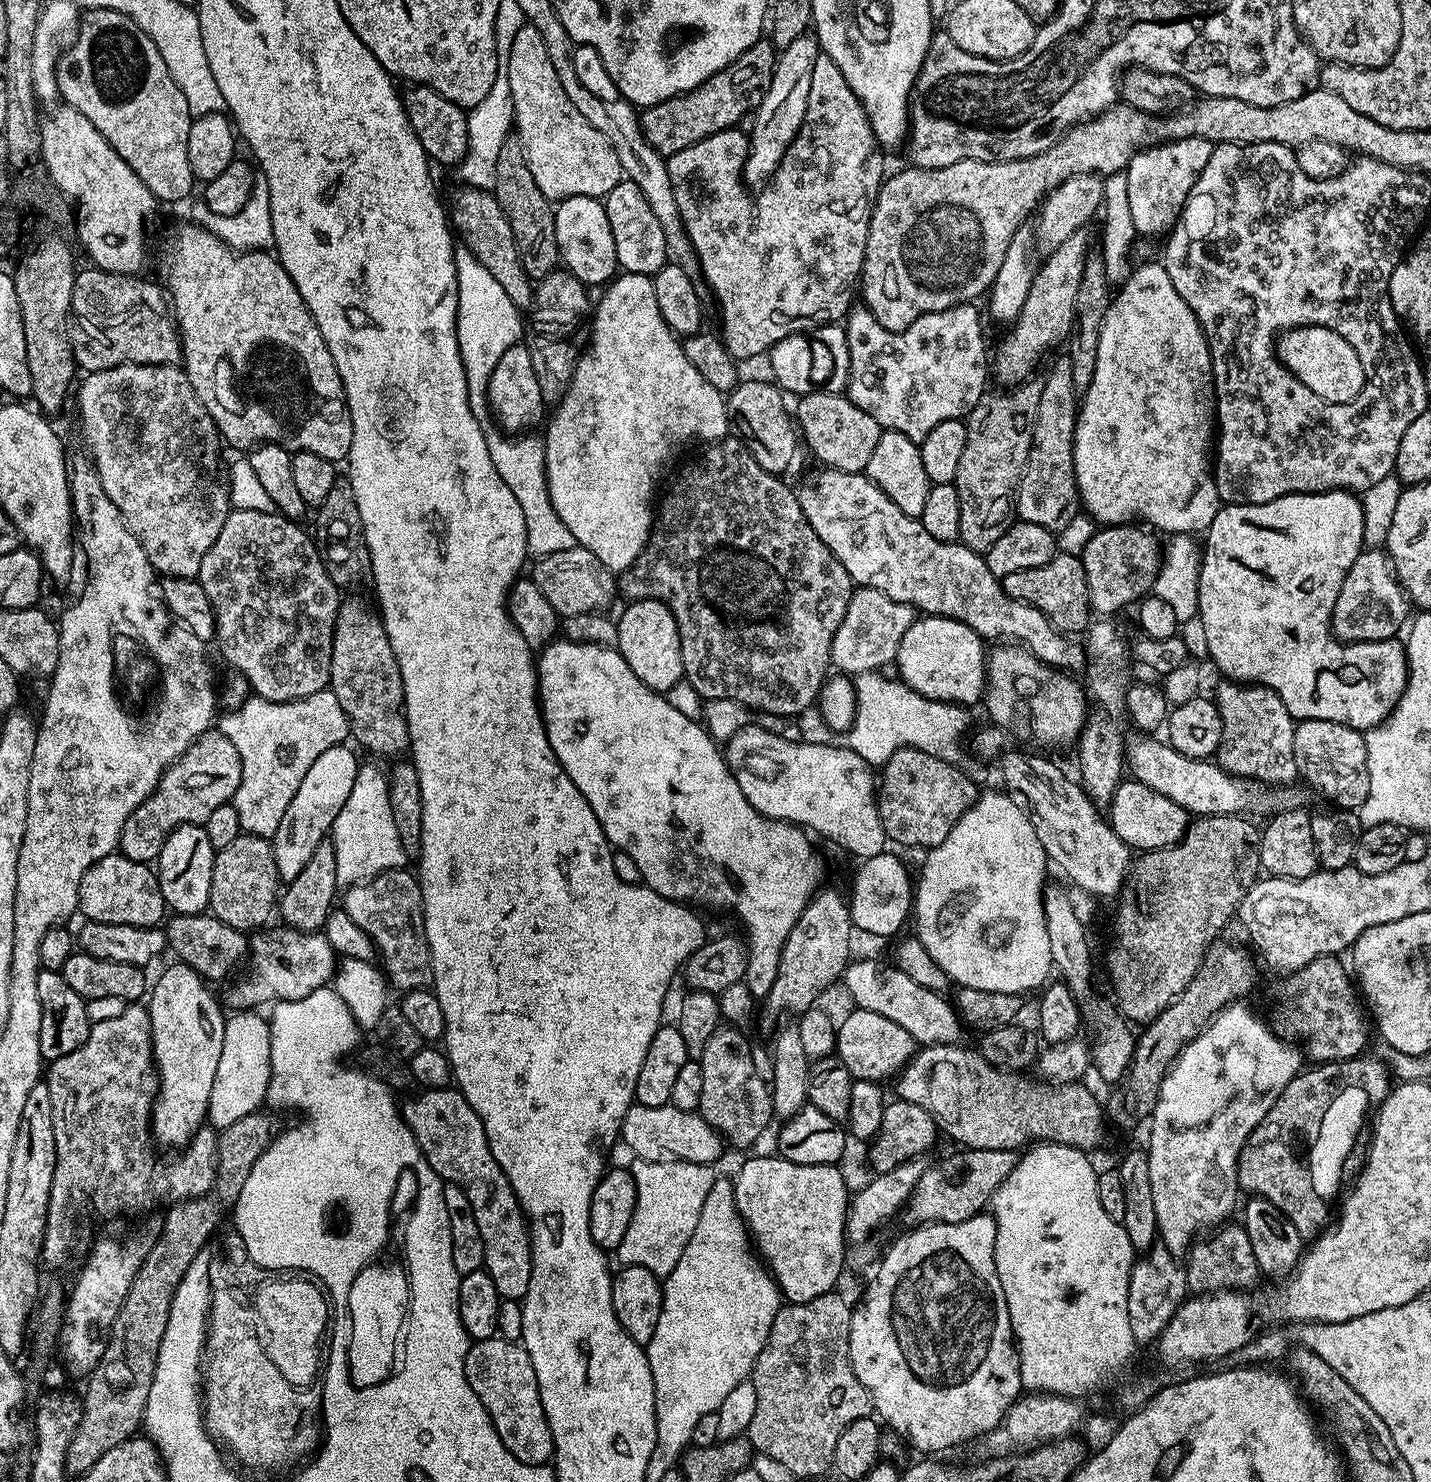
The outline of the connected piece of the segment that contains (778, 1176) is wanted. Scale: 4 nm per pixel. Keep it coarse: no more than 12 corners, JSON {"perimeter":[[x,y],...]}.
{"perimeter":[[756,1156],[736,1208],[787,1303],[844,1272],[834,1164]]}

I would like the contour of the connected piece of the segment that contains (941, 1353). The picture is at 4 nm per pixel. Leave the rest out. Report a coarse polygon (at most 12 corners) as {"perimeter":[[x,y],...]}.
{"perimeter":[[996,1222],[921,1223],[852,1310],[875,1415],[920,1454],[1022,1395]]}

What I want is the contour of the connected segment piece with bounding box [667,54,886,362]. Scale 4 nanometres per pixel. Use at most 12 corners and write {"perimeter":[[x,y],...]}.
{"perimeter":[[831,57],[772,179],[667,157],[733,360],[847,317],[883,155]]}

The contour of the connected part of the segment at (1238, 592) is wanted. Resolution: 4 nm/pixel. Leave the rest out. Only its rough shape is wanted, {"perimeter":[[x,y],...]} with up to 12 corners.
{"perimeter":[[1355,492],[1224,504],[1198,624],[1293,720],[1376,728],[1399,639],[1347,643]]}

